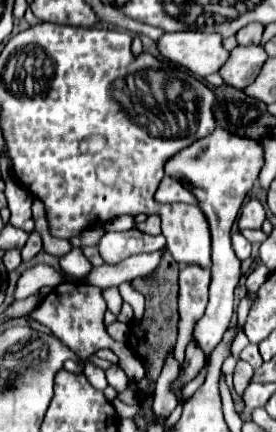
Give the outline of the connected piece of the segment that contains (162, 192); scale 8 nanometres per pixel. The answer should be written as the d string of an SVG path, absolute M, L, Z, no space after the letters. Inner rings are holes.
M165 176L155 192L155 200L159 200L159 204L175 204L175 202L183 202L183 204L197 204L195 196L191 192L187 192L179 180Z

